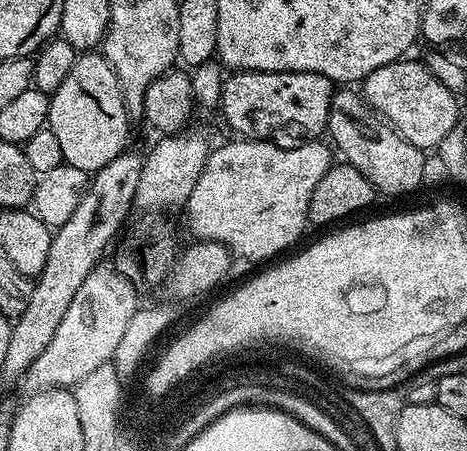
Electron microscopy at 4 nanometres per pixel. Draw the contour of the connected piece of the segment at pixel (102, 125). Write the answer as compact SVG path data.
M80 52L73 63L73 71L65 75L65 83L61 83L61 87L50 94L50 98L47 125L53 135L57 135L66 164L94 175L101 167L105 167L105 163L117 159L117 155L128 148L129 112L123 102L118 79L102 52Z

